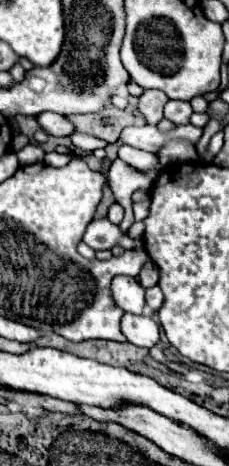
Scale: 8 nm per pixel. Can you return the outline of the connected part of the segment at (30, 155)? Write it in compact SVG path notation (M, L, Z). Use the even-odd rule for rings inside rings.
M26 144L22 150L16 152L16 156L18 156L18 160L20 160L22 166L36 164L36 162L44 160L44 150L40 146L36 146L36 144Z

